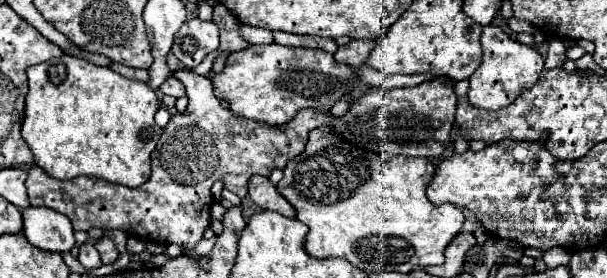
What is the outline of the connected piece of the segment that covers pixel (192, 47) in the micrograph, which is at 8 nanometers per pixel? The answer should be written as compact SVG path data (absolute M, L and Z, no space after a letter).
M199 17L185 21L175 33L173 55L187 67L197 67L207 53L219 47L219 29L213 21L201 21Z

